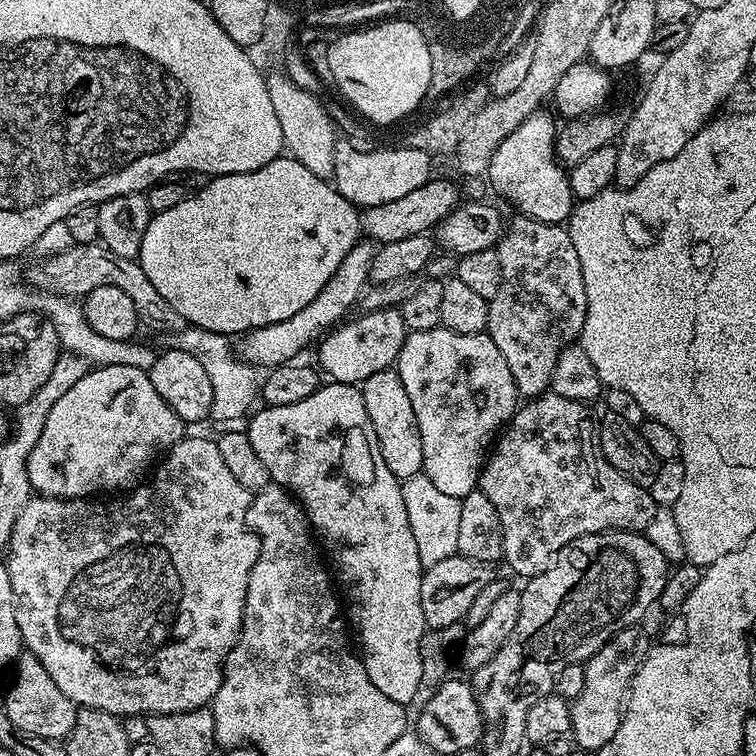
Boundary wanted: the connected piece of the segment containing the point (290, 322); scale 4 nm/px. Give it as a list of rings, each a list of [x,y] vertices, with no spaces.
[[[371,243],[355,244],[350,250],[350,254],[346,254],[346,258],[342,258],[342,266],[338,266],[338,270],[334,270],[330,282],[326,282],[326,286],[322,286],[318,298],[314,298],[314,302],[310,302],[310,306],[302,306],[302,310],[298,310],[298,314],[294,314],[294,318],[286,318],[286,322],[274,322],[270,326],[262,326],[247,333],[241,339],[244,341],[240,346],[238,344],[239,357],[264,370],[295,361],[299,357],[296,355],[311,340],[319,341],[325,333],[339,325],[351,313],[348,311],[355,304],[357,307],[358,301],[369,287],[375,257],[376,248]]]

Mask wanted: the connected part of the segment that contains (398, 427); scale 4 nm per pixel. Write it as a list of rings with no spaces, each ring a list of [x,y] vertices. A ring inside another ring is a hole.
[[[392,368],[378,370],[378,374],[370,374],[360,388],[362,398],[366,402],[366,414],[370,414],[370,426],[374,426],[374,434],[378,434],[378,450],[382,450],[382,458],[386,462],[390,474],[403,482],[412,476],[423,473],[424,459],[422,458],[422,434],[418,430],[418,418],[414,418],[414,405],[406,395],[406,386],[402,386],[402,378]]]

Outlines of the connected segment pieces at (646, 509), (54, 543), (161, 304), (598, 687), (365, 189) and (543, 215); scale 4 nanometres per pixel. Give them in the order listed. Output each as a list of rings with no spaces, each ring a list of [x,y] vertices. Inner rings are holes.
[[[551,390],[521,403],[510,423],[499,433],[494,451],[480,469],[478,491],[490,498],[491,505],[498,512],[503,563],[508,563],[523,578],[545,572],[556,555],[579,536],[617,530],[644,530],[656,517],[657,507],[647,487],[635,484],[626,478],[626,474],[606,462],[594,439],[594,416],[592,420],[587,410],[583,403],[560,397]]]
[[[185,435],[155,465],[151,476],[147,482],[137,484],[119,498],[60,500],[57,496],[33,495],[18,514],[6,549],[6,563],[16,607],[14,618],[18,618],[18,630],[24,639],[24,648],[36,655],[38,662],[46,666],[46,674],[54,678],[54,686],[58,686],[58,690],[62,690],[62,694],[66,694],[66,698],[70,698],[77,706],[106,710],[121,718],[128,715],[178,714],[211,705],[222,679],[224,660],[240,637],[246,586],[250,570],[254,570],[254,562],[258,562],[260,557],[260,538],[246,522],[253,493],[242,486],[234,474],[230,474],[226,462],[222,462],[222,454],[218,454],[215,439]]]
[[[78,244],[67,248],[64,252],[45,255],[26,272],[26,280],[33,289],[56,298],[83,298],[90,290],[98,290],[98,286],[118,286],[123,290],[130,302],[134,302],[134,310],[138,314],[141,325],[146,329],[153,328],[156,332],[172,334],[181,327],[180,315],[154,290],[150,278],[146,278],[146,270],[142,270],[139,259],[118,258],[103,244]],[[77,296],[77,297],[76,297]]]
[[[639,627],[623,628],[615,636],[601,646],[584,664],[586,682],[582,682],[582,694],[571,701],[572,731],[570,733],[577,749],[585,748],[588,754],[594,754],[610,738],[614,738],[624,716],[624,702],[628,687],[632,684],[634,674],[639,670],[640,663],[648,654],[650,640],[640,633]]]
[[[340,138],[336,141],[335,179],[344,180],[342,191],[350,203],[367,210],[382,202],[394,202],[394,198],[402,198],[405,194],[410,194],[410,190],[418,190],[427,184],[433,175],[432,160],[433,157],[429,153],[407,146],[363,152],[362,149],[355,148],[350,141]]]
[[[544,110],[532,112],[526,122],[519,124],[494,150],[486,181],[500,196],[505,196],[521,216],[529,216],[538,222],[564,224],[572,215],[574,197],[568,185],[565,165],[556,159],[558,124]]]

